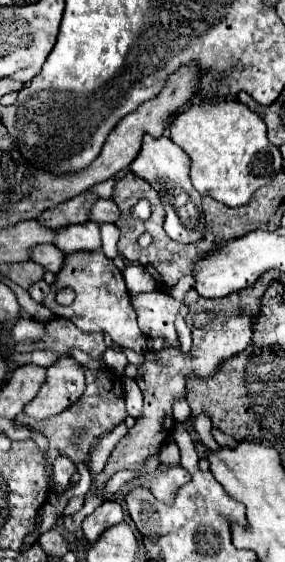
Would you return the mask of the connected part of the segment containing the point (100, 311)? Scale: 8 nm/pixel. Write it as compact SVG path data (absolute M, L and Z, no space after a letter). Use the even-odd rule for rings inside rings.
M94 251L94 255L66 255L66 267L62 267L62 271L58 273L58 281L52 283L44 305L52 309L58 317L70 319L84 333L106 333L110 335L114 345L142 353L142 331L138 329L136 313L132 309L124 277L114 267L114 263L104 257L102 251ZM64 287L74 289L76 293L74 303L68 307L56 303L56 293Z

